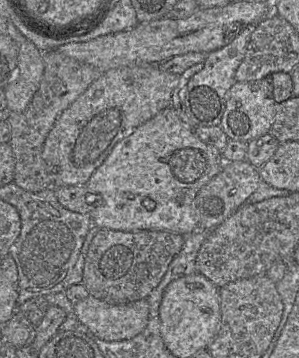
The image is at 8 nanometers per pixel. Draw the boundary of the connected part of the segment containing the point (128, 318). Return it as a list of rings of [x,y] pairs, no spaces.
[[[95,297],[74,304],[73,315],[95,337],[107,341],[132,339],[149,320],[149,303],[141,299],[127,304],[109,304]]]

